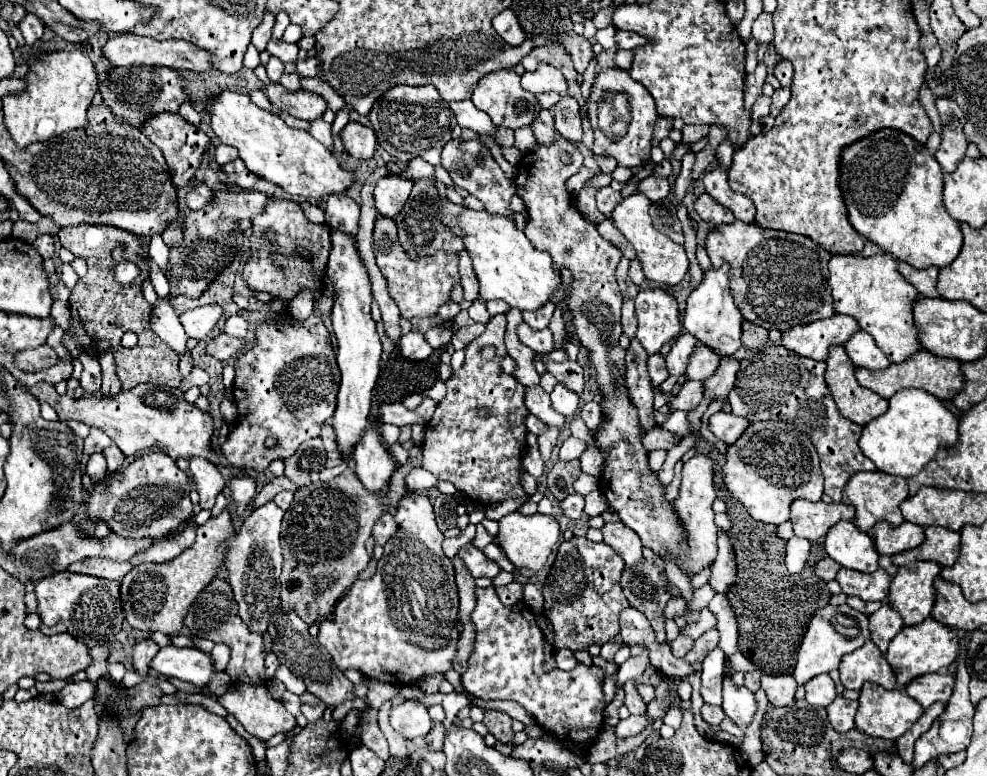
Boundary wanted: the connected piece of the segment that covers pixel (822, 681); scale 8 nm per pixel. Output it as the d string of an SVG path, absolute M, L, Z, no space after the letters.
M818 674L816 678L808 680L804 684L804 688L806 688L806 700L814 706L826 708L836 698L836 688L828 674Z

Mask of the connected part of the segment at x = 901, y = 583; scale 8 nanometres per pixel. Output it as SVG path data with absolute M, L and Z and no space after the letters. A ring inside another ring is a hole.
M928 560L900 566L890 584L888 604L902 614L906 626L924 622L934 606L934 580L940 576L940 564Z

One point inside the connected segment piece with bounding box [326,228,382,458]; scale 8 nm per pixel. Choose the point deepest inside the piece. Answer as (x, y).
(359, 349)

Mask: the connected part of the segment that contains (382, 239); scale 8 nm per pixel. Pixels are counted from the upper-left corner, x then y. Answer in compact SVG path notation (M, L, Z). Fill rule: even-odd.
M378 216L374 226L374 242L372 242L376 262L380 272L388 282L388 292L400 308L404 318L430 318L438 312L438 308L450 300L452 286L460 282L458 272L458 254L432 254L426 258L412 260L410 254L404 254L404 248L398 242L398 230L394 218Z

